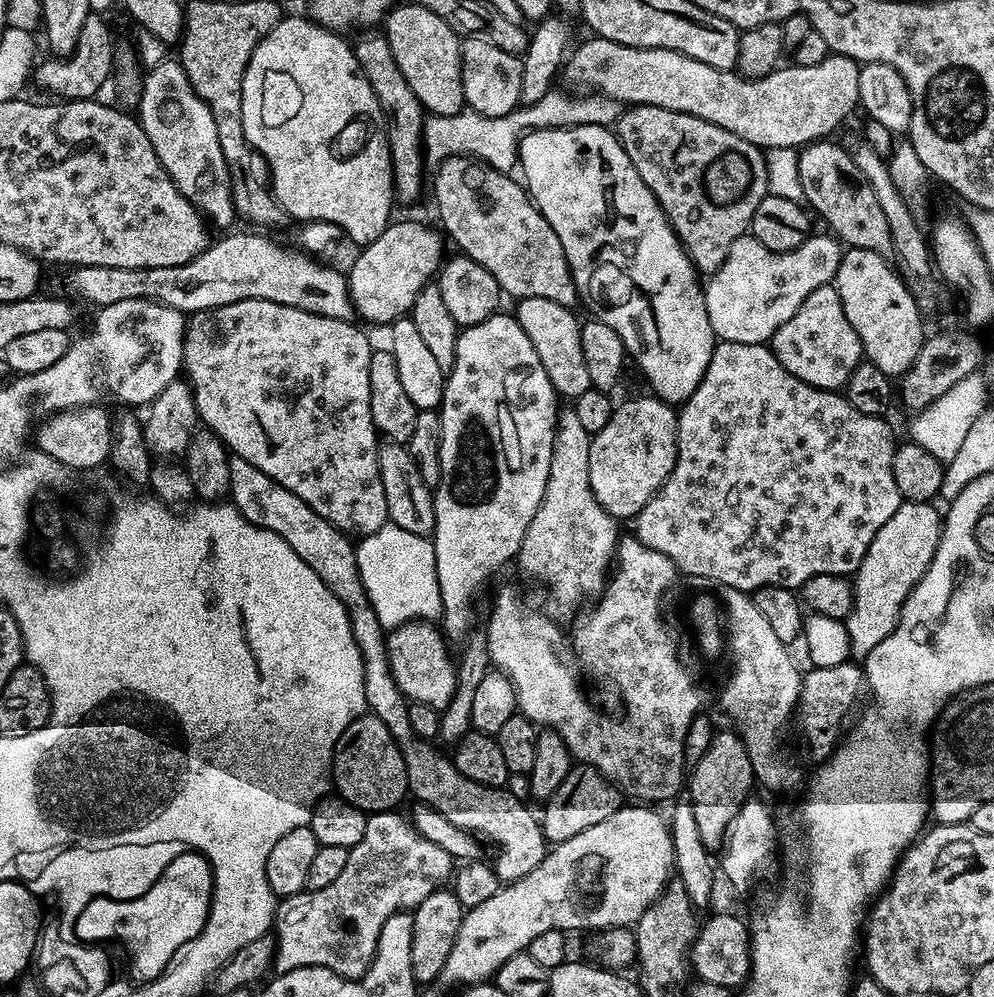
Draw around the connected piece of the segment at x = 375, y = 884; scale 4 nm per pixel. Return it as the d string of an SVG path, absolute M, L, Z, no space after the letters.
M399 811L373 812L368 816L366 831L362 834L362 842L358 846L348 849L346 867L342 870L342 875L330 882L330 886L322 886L322 890L307 890L285 896L276 905L274 917L274 968L277 973L298 970L299 968L328 968L341 976L346 981L360 979L368 973L368 967L372 965L372 960L376 956L378 938L382 934L382 926L388 920L386 914L394 906L404 904L402 902L402 888L392 888L388 886L386 892L386 882L392 884L392 864L396 864L396 848L404 848L404 823L409 817L398 814Z

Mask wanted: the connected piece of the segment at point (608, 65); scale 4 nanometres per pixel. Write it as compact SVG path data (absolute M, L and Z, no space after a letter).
M591 39L585 44L578 45L576 53L574 48L563 65L562 76L563 79L564 76L568 79L569 89L585 88L585 93L599 94L620 106L645 104L658 106L662 110L694 114L694 118L714 122L714 126L722 126L722 130L730 130L730 134L746 138L746 142L761 150L769 148L799 150L817 140L831 137L833 135L831 132L852 111L857 111L860 102L858 78L861 65L849 56L830 54L822 62L818 62L818 66L798 66L795 63L789 68L777 66L774 71L760 80L747 80L739 71L706 66L706 62L698 62L698 58L690 58L678 50L631 48L613 40Z

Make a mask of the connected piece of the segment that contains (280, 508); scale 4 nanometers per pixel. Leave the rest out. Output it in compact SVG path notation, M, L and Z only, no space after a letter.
M231 455L229 460L231 478L229 493L233 504L239 508L240 513L252 525L258 525L262 529L269 529L272 533L276 533L284 539L295 550L295 553L322 578L326 587L344 604L351 622L351 632L354 634L355 644L363 656L363 688L366 690L367 709L371 712L371 715L381 718L386 728L390 730L390 734L406 762L406 774L408 775L408 786L411 795L413 797L416 795L415 799L419 803L427 804L442 815L446 821L453 823L454 826L466 832L471 832L481 841L496 844L494 869L500 882L511 882L530 874L530 870L534 870L538 866L538 862L542 862L542 858L546 854L544 830L537 813L535 816L514 793L508 792L507 787L487 788L463 776L449 757L447 760L438 749L432 748L436 746L433 746L427 740L418 738L414 734L414 729L410 727L409 703L401 691L398 690L397 683L393 680L393 674L388 662L386 632L377 617L377 612L373 610L364 589L364 583L360 580L361 567L356 562L355 545L351 542L351 539L345 533L338 531L332 524L326 522L320 515L315 514L314 510L306 506L297 495L292 494L282 485L275 483L268 475L263 474L256 466L251 466L250 462L246 462L241 456Z

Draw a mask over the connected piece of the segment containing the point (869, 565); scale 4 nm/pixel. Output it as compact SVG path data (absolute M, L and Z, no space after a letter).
M904 500L893 516L878 530L874 542L870 542L870 550L866 550L866 558L854 573L852 593L854 602L852 612L846 621L848 637L852 647L851 655L863 658L872 653L874 646L882 642L896 629L900 620L900 611L916 584L930 566L934 558L934 550L938 550L938 542L942 531L942 512L936 509L935 503L914 502Z

